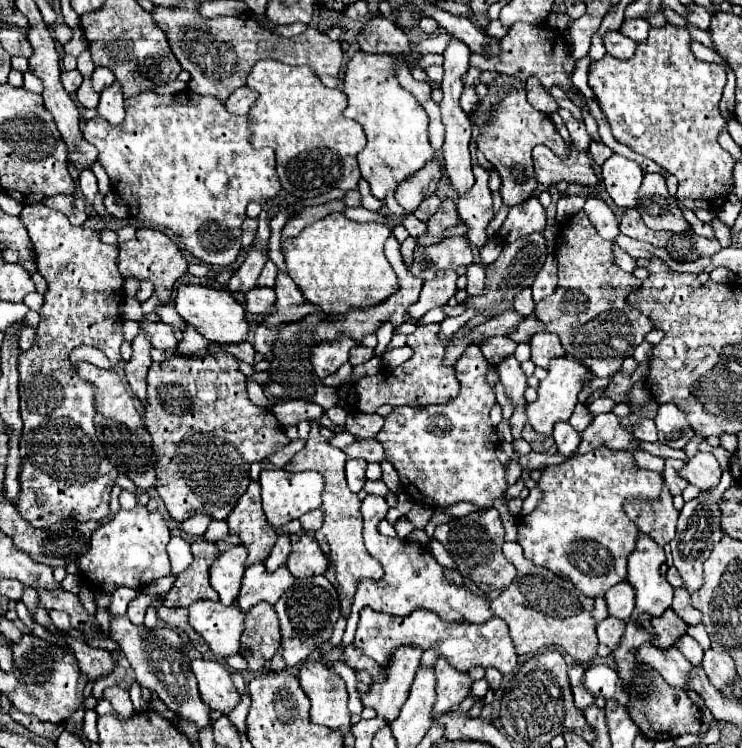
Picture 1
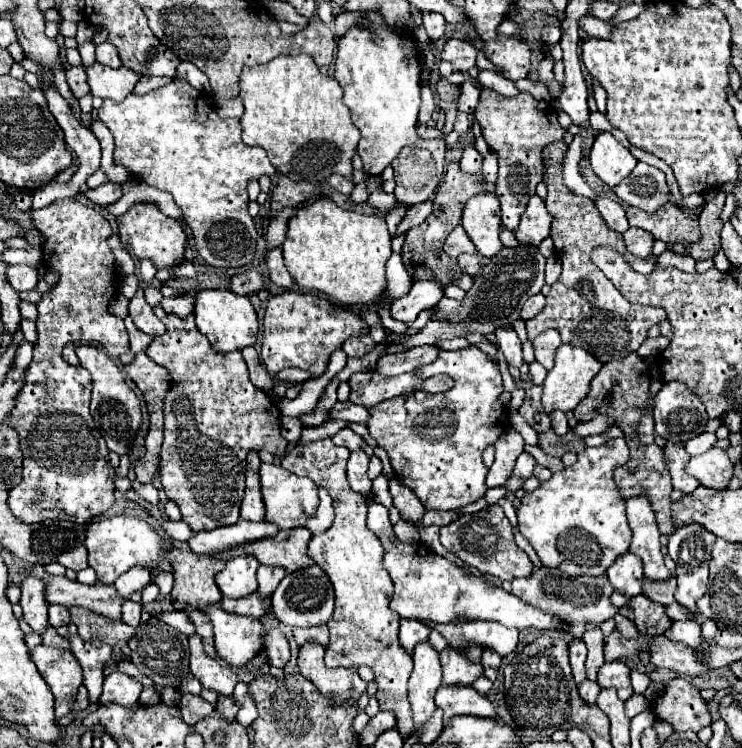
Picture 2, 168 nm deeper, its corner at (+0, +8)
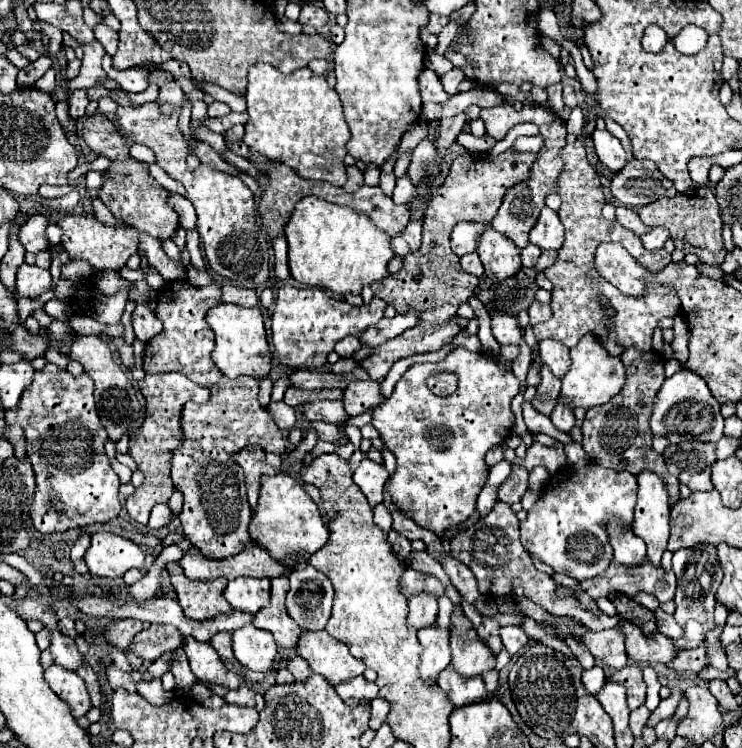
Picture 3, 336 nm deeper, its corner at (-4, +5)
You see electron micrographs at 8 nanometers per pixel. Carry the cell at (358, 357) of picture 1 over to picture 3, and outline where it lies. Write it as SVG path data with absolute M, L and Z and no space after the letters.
M349 336L349 338L343 338L341 342L337 342L335 346L335 352L341 356L341 358L349 358L355 350L361 348L361 342L357 336Z

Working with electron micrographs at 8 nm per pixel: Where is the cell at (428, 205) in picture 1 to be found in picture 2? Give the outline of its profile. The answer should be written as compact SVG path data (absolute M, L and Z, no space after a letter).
M431 201L417 203L417 205L409 207L409 209L407 209L407 215L405 215L405 219L401 221L401 227L399 227L397 233L405 233L405 231L409 231L411 227L421 225L421 223L431 215L431 211L433 211L433 203L431 203Z

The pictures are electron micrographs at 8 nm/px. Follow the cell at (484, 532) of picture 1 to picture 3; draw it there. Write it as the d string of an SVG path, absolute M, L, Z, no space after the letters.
M501 500L495 502L493 510L487 516L479 518L473 526L469 526L467 530L463 530L459 536L455 536L451 540L451 554L457 560L461 560L467 568L471 568L471 572L477 578L481 596L485 596L489 600L493 600L497 596L507 596L513 600L529 598L531 602L539 604L547 612L551 612L555 616L573 618L577 622L581 622L583 626L589 626L589 630L593 630L593 632L615 628L619 622L619 616L607 616L599 608L587 610L585 606L581 606L581 602L575 596L557 598L559 584L555 584L555 580L549 574L539 572L533 566L529 552L519 542L519 520L517 520L515 512L511 510L511 506Z

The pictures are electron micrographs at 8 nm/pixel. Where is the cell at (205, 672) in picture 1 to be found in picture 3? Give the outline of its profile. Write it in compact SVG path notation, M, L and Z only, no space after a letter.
M185 638L183 650L187 652L191 672L205 684L221 684L225 688L239 688L241 678L225 668L219 654L211 644L201 644L195 638Z

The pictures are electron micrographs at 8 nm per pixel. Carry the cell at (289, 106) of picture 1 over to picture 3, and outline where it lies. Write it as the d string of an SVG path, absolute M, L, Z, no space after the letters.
M261 62L261 66L249 70L245 100L249 122L245 124L243 142L251 150L269 160L287 164L303 178L325 180L333 186L343 186L347 182L343 158L351 134L343 118L339 94L327 86L325 76L315 74L309 68L281 74L277 68Z

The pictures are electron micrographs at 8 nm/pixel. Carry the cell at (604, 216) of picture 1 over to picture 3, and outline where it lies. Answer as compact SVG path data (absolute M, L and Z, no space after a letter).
M619 206L617 208L617 222L625 228L629 228L633 234L641 236L641 234L647 234L651 230L651 226L645 226L639 218L639 214L631 208L625 208L625 206Z

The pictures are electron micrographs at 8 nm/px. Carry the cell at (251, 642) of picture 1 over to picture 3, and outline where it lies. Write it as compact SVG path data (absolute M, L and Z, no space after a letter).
M295 656L293 660L289 660L287 670L295 676L295 680L297 680L297 682L305 682L307 678L311 678L311 676L313 676L313 670L309 668L309 664L307 664L303 658L299 658L299 656Z

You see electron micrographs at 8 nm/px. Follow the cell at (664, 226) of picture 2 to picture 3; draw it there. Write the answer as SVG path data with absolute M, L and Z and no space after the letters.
M695 186L693 190L687 190L683 194L677 194L673 198L659 198L651 202L649 206L639 208L639 216L647 226L663 226L671 232L673 240L683 240L697 248L707 248L711 252L723 250L723 222L719 216L719 206L715 200L715 194L707 186Z

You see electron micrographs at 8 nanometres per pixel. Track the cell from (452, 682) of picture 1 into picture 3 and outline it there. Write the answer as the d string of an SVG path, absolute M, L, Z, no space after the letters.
M455 604L451 614L451 664L461 676L481 676L495 668L493 652L481 642L471 622L465 618L461 604Z

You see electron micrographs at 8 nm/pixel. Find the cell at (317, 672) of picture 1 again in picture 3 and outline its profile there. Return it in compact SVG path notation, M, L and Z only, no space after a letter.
M327 630L303 632L297 644L297 654L309 662L315 674L325 676L331 684L361 676L365 670L365 664L349 654L349 646L333 638Z

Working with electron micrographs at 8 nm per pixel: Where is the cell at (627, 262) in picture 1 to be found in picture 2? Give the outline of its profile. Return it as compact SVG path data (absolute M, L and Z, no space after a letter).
M629 227L629 229L623 233L623 241L625 241L627 251L633 253L635 257L639 257L639 259L649 257L651 245L653 245L653 237L651 237L647 231L637 229L637 227Z

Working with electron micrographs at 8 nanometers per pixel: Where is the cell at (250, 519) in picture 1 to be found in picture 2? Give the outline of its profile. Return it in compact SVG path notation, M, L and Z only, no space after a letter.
M251 451L247 455L247 487L241 503L241 519L265 521L265 507L263 507L263 497L259 489L259 465L261 465L259 455Z

